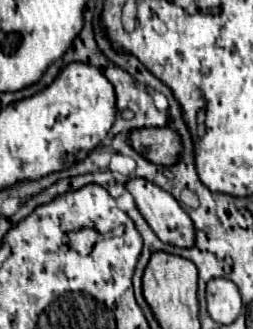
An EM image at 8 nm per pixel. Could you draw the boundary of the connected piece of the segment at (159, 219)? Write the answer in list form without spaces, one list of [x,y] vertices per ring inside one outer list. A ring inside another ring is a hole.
[[[131,179],[127,191],[135,197],[141,215],[163,243],[175,247],[195,245],[195,225],[171,193],[145,179]]]

